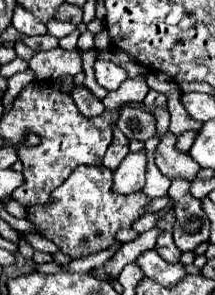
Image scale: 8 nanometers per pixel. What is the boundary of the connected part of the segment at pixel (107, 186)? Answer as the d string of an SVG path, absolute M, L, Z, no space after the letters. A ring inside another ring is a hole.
M81 165L69 179L51 193L51 201L41 207L27 207L27 221L47 239L51 239L61 253L71 259L83 259L93 253L115 247L117 231L131 229L131 225L145 215L145 207L151 199L137 191L133 195L121 195L113 191L113 171L107 167Z

